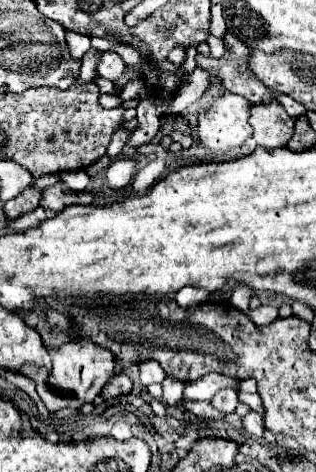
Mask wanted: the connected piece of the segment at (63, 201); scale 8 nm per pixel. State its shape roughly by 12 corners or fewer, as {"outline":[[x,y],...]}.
{"outline":[[65,182],[41,192],[41,206],[61,212],[91,204],[89,192],[71,192]]}

